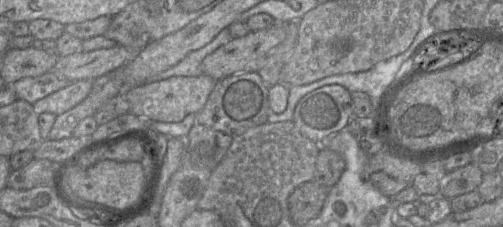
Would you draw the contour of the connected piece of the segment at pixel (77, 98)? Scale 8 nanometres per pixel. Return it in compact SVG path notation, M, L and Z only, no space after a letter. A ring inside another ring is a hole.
M78 80L36 101L32 106L37 115L49 112L56 116L81 103L91 92L93 80Z

